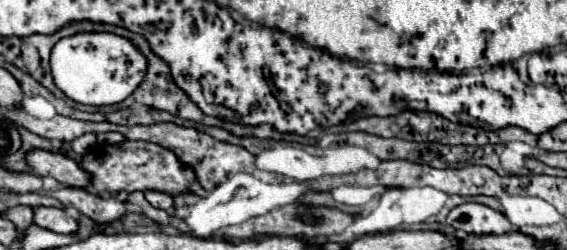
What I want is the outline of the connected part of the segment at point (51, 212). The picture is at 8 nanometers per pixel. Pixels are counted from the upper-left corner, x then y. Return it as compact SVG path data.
M47 206L33 208L33 224L59 234L73 234L79 230L77 222L63 208L47 208Z

